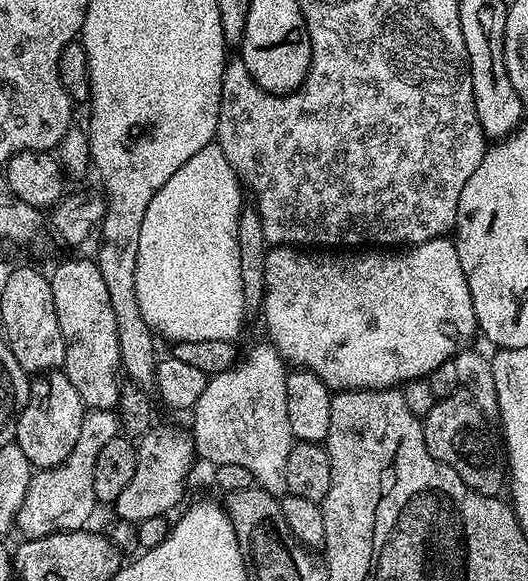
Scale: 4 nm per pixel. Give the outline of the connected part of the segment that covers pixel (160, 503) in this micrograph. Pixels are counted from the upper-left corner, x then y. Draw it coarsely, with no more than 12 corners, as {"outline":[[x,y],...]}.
{"outline":[[152,426],[113,505],[138,524],[183,499],[196,462],[186,430]]}

